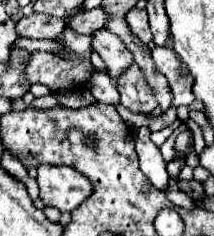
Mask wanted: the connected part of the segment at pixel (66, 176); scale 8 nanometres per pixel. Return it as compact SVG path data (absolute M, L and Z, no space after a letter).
M38 165L38 185L44 205L58 207L62 213L74 211L92 193L92 183L72 167Z

